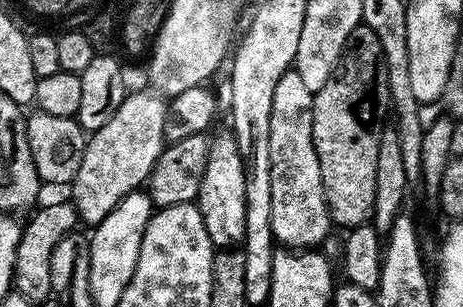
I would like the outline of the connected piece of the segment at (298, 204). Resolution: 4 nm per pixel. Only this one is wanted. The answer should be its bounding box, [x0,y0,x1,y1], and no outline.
[270,69,334,249]

